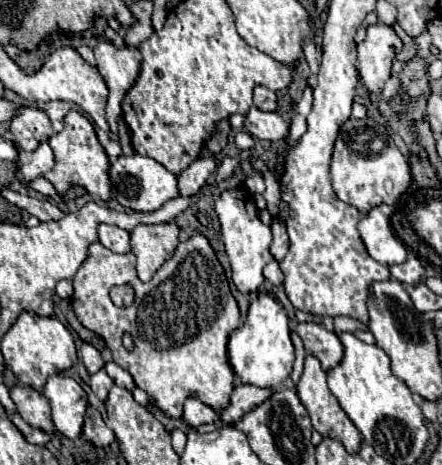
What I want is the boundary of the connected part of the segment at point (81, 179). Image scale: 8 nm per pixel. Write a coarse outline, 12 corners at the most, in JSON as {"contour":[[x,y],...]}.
{"contour":[[65,116],[49,140],[55,166],[45,178],[65,194],[73,184],[111,198],[109,158],[93,124]]}

